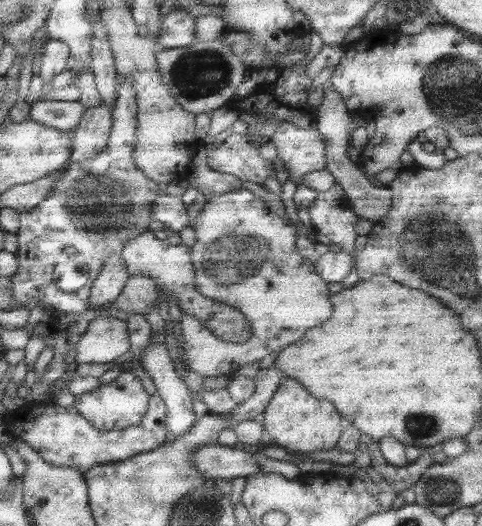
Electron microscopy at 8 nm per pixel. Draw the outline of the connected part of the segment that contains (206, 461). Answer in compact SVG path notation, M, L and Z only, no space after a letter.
M203 446L195 450L194 465L210 481L251 477L262 472L251 453L229 446Z

